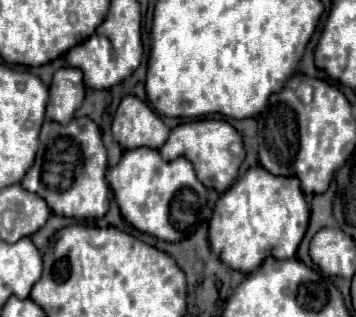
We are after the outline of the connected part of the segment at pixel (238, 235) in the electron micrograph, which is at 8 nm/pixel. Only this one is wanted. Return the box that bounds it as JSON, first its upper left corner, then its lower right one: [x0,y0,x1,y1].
[210,166,308,274]

